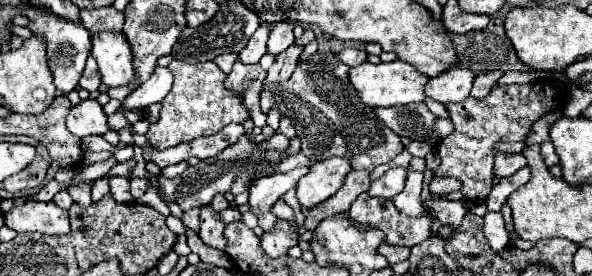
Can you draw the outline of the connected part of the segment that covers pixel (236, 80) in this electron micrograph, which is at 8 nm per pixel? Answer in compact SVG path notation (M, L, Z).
M236 59L234 69L230 71L224 83L228 85L228 89L240 93L244 105L248 105L252 113L252 121L260 129L266 125L266 113L262 113L260 109L260 91L262 91L264 79L266 79L266 71L260 65L244 65L240 59Z

